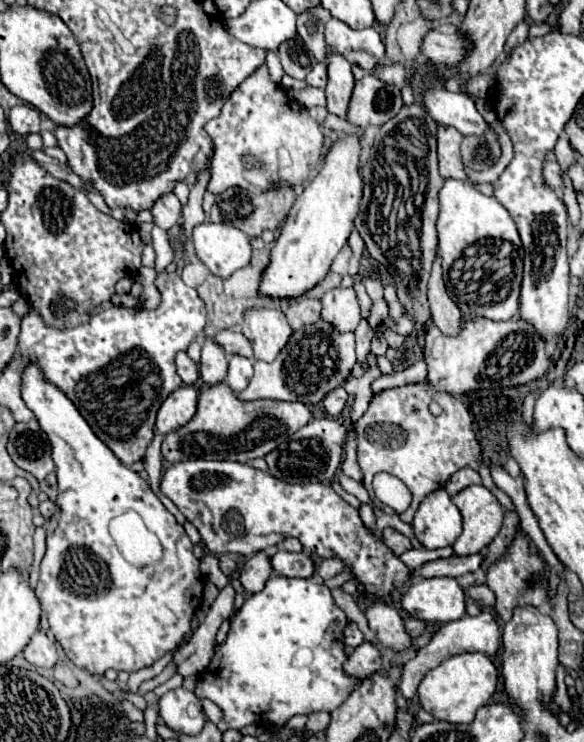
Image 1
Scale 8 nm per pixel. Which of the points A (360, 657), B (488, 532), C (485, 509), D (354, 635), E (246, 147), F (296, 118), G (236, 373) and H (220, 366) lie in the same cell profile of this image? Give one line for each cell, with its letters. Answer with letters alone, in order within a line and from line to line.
A
B C
D
E F
G
H

